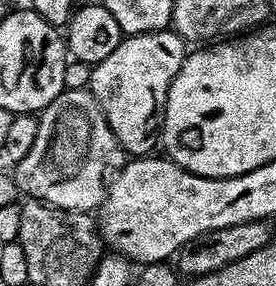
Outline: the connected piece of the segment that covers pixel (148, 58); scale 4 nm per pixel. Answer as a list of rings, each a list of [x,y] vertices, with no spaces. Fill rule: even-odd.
[[[174,29],[154,30],[144,34],[128,34],[105,56],[105,60],[94,63],[91,67],[91,95],[97,100],[113,136],[120,146],[131,156],[147,156],[161,138],[163,113],[169,96],[169,88],[177,76],[185,57],[185,43]]]

